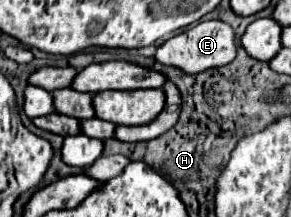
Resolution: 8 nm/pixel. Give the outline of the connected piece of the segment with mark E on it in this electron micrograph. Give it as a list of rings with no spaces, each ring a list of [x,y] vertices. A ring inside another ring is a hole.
[[[202,21],[196,27],[180,33],[180,35],[174,35],[156,51],[158,63],[178,67],[184,73],[202,73],[206,69],[222,67],[222,65],[228,65],[232,61],[232,57],[236,57],[234,31],[230,25],[226,25],[222,21]]]

